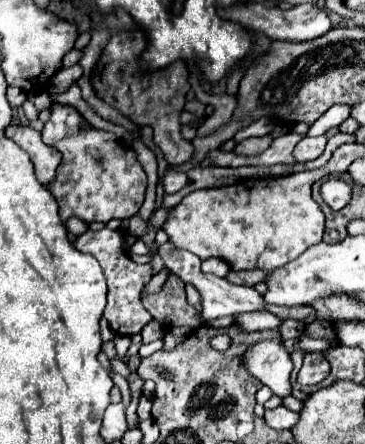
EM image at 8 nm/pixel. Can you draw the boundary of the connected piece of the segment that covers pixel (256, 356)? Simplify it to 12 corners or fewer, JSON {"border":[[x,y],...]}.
{"border":[[282,338],[252,346],[246,370],[276,396],[290,394],[292,360]]}

